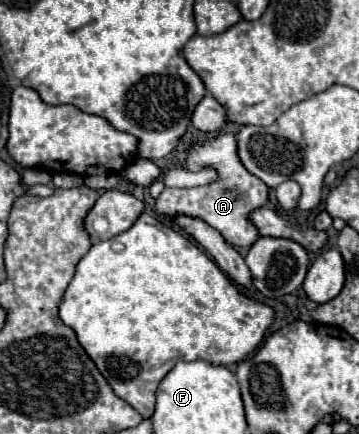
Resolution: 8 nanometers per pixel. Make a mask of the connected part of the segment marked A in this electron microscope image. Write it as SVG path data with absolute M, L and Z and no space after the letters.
M219 132L215 138L201 138L195 140L185 156L185 164L189 170L199 172L205 168L211 168L217 172L217 180L207 186L197 188L165 188L159 198L155 200L155 210L159 214L175 218L177 214L199 218L207 226L215 228L227 244L233 248L251 248L259 240L257 228L253 228L253 222L249 220L249 212L257 210L267 202L269 188L263 180L253 176L239 160L237 156L237 138L233 132Z

